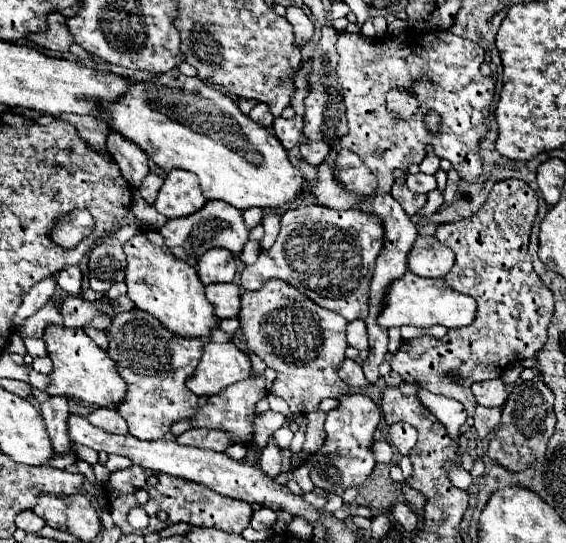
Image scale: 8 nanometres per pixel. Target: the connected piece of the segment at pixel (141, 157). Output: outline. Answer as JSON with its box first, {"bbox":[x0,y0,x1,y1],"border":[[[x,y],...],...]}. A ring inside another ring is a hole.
{"bbox":[106,132,148,188],"border":[[[110,132],[106,140],[106,150],[114,154],[114,160],[120,164],[122,176],[130,182],[130,186],[138,188],[148,174],[148,156],[144,150],[134,146],[134,142],[126,140],[126,136],[118,132]]]}

